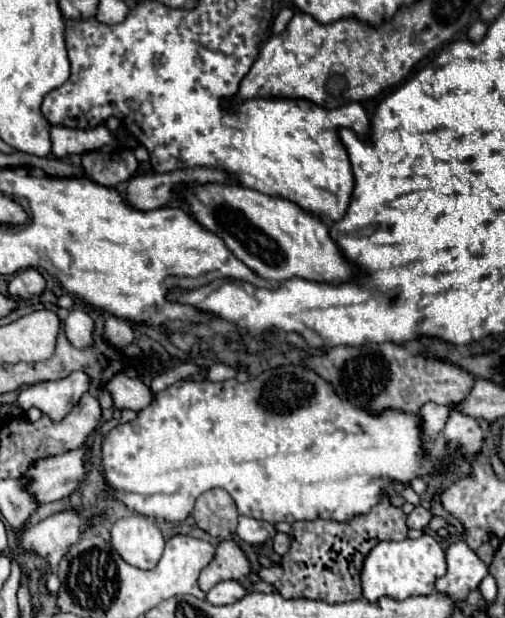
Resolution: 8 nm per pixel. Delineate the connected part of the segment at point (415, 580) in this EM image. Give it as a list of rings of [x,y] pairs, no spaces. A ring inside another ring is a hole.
[[[423,534],[417,540],[399,540],[399,542],[379,542],[365,558],[361,568],[361,588],[363,598],[375,602],[381,596],[395,600],[405,600],[409,596],[425,596],[435,592],[435,580],[445,574],[445,552],[437,540],[429,534]]]

